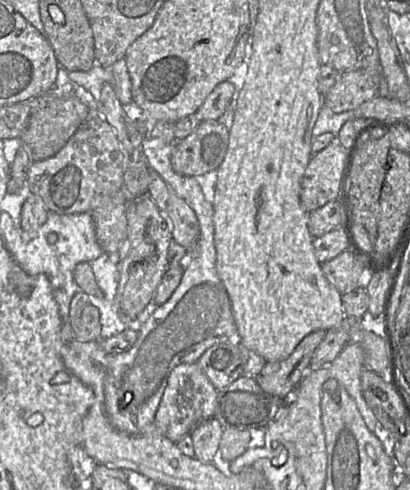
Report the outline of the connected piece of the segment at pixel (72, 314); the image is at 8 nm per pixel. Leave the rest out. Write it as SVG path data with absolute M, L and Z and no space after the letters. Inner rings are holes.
M82 290L70 302L69 322L75 339L84 342L101 340L99 311Z

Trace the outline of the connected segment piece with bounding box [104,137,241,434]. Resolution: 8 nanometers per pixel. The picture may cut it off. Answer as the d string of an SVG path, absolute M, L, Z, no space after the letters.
M144 137L142 148L152 170L157 172L195 212L200 233L197 244L193 249L188 250L185 263L180 263L184 267L184 274L179 286L168 301L159 305L155 312L140 326L137 331L137 340L129 350L120 354L107 355L107 370L104 380L105 412L115 429L128 434L139 434L154 423L155 414L166 388L168 377L176 366L196 363L206 350L219 343L241 345L232 313L231 301L216 270L213 204L206 199L197 176L180 175L173 170L171 155L174 143L165 143L160 139Z

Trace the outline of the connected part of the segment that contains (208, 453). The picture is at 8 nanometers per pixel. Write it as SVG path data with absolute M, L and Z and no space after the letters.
M215 418L198 424L190 433L195 458L202 463L211 463L217 456L223 427Z

